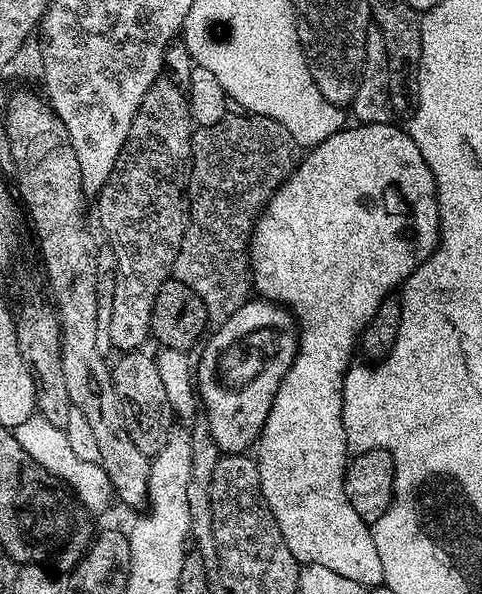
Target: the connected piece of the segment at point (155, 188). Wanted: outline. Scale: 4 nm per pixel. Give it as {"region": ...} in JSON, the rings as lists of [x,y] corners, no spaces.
{"region":[[[160,76],[148,88],[128,140],[123,144],[114,170],[104,188],[96,196],[98,202],[98,222],[106,233],[105,241],[114,250],[116,270],[116,296],[112,300],[112,347],[118,352],[134,352],[145,338],[151,337],[150,321],[152,308],[156,304],[156,292],[172,276],[174,261],[180,244],[186,235],[186,225],[190,223],[188,205],[188,179],[190,177],[190,140],[192,119],[190,99],[187,91],[170,76]]]}

